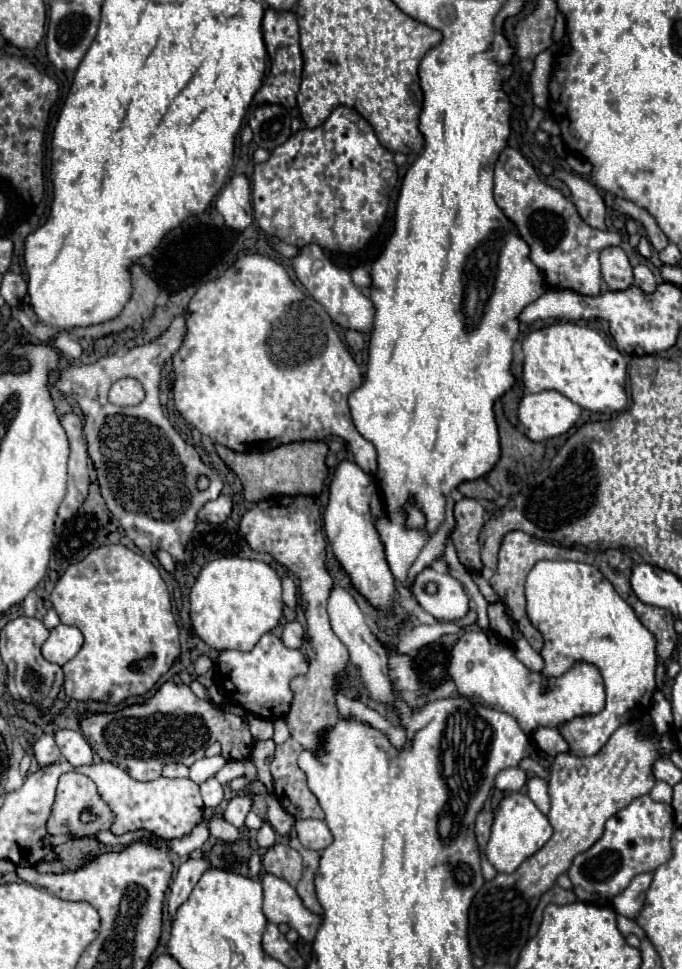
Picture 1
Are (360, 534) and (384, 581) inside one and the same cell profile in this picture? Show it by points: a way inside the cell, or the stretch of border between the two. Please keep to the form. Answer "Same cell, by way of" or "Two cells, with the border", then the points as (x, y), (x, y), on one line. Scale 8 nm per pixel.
Same cell, by way of (378, 576)

